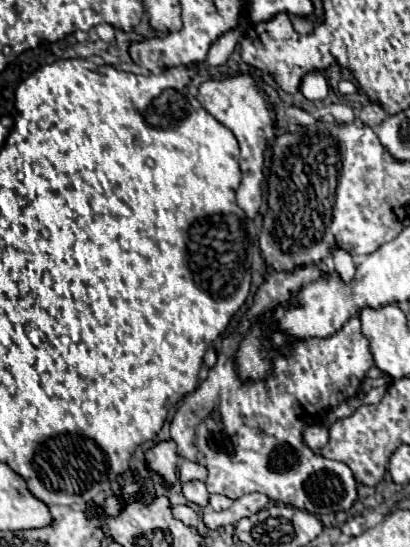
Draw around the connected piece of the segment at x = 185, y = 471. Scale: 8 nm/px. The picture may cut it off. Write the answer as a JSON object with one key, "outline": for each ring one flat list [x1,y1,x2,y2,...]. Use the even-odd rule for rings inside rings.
{"outline":[[183,458,183,460,181,460,181,466,179,466,179,478,181,478,181,482,205,480,205,478,207,478,207,470,205,470,205,466]]}

